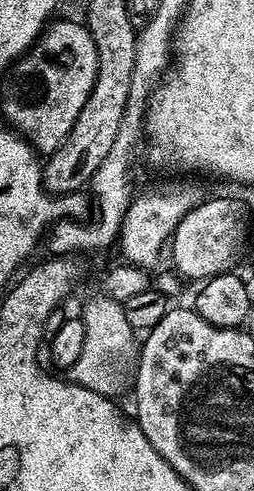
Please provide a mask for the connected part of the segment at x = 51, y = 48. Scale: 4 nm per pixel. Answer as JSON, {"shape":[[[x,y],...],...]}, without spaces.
{"shape":[[[79,21],[54,22],[41,33],[38,41],[31,47],[32,51],[38,54],[36,58],[42,62],[42,66],[46,64],[48,80],[58,82],[58,88],[54,88],[54,100],[48,112],[48,120],[44,120],[44,124],[34,130],[36,136],[31,143],[44,156],[55,153],[68,137],[69,130],[92,93],[98,69],[96,44],[88,27]]]}

